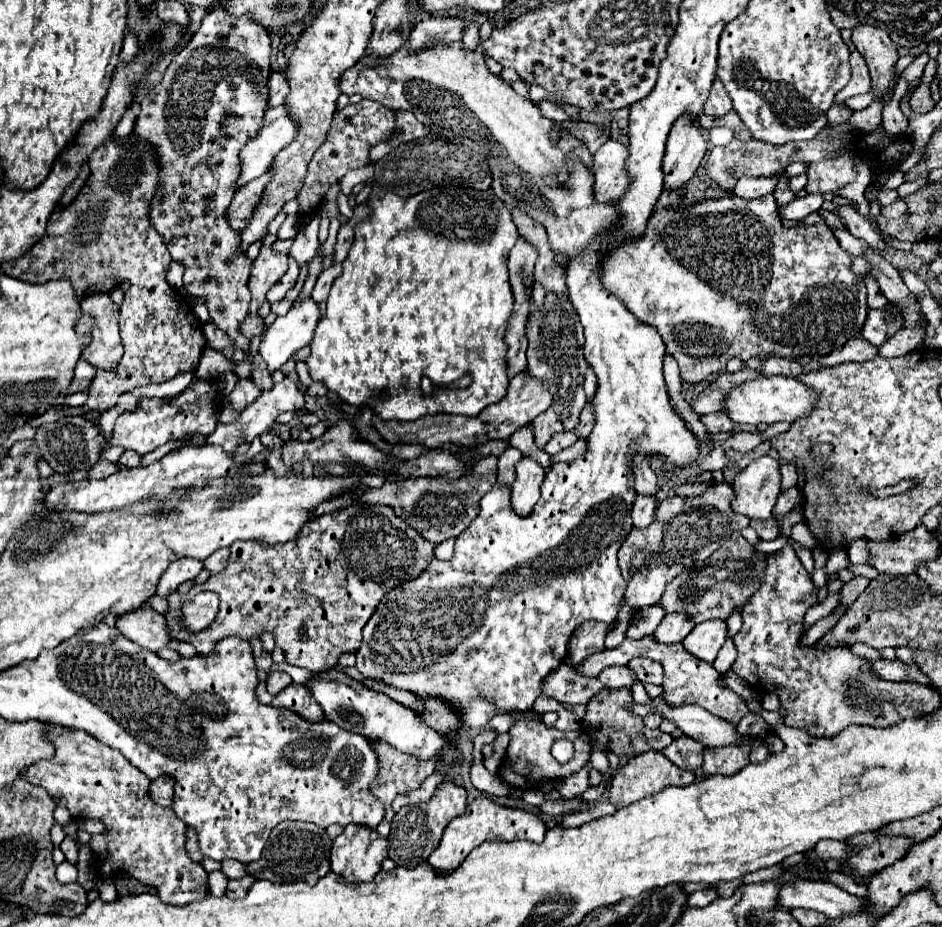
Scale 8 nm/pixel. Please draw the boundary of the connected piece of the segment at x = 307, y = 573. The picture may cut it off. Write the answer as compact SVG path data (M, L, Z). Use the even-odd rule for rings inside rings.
M354 503L346 509L316 517L304 525L300 537L284 545L264 549L254 541L238 541L230 547L232 553L226 569L212 575L206 583L194 585L188 593L188 597L194 597L200 591L216 591L220 597L220 611L216 621L212 621L212 625L200 633L190 633L180 624L185 595L170 593L170 609L164 614L166 627L174 639L192 643L200 655L212 653L214 645L218 645L224 637L240 637L250 641L254 635L270 631L274 635L276 647L284 651L286 663L320 673L324 669L332 669L342 653L356 653L362 643L362 627L378 607L380 599L404 581L418 577L434 559L434 547L436 543L420 537L420 533L410 529L410 525L406 525L406 521L398 517L390 507Z

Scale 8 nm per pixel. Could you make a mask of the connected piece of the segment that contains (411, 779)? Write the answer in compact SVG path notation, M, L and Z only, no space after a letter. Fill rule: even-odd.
M388 743L374 745L380 757L380 773L372 783L372 793L386 805L386 821L390 823L394 811L390 803L398 793L408 793L420 787L420 783L434 773L436 761L418 761L412 755L404 755L392 749Z

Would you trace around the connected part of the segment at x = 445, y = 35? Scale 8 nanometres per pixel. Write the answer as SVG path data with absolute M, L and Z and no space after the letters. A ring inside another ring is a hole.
M428 17L412 29L408 37L410 49L422 49L426 45L434 45L436 41L460 41L464 29L466 23L462 17Z

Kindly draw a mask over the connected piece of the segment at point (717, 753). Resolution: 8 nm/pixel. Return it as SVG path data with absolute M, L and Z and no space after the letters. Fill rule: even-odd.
M728 745L724 749L706 749L704 751L704 765L706 773L720 773L720 775L734 775L744 765L748 765L750 749L746 745Z

